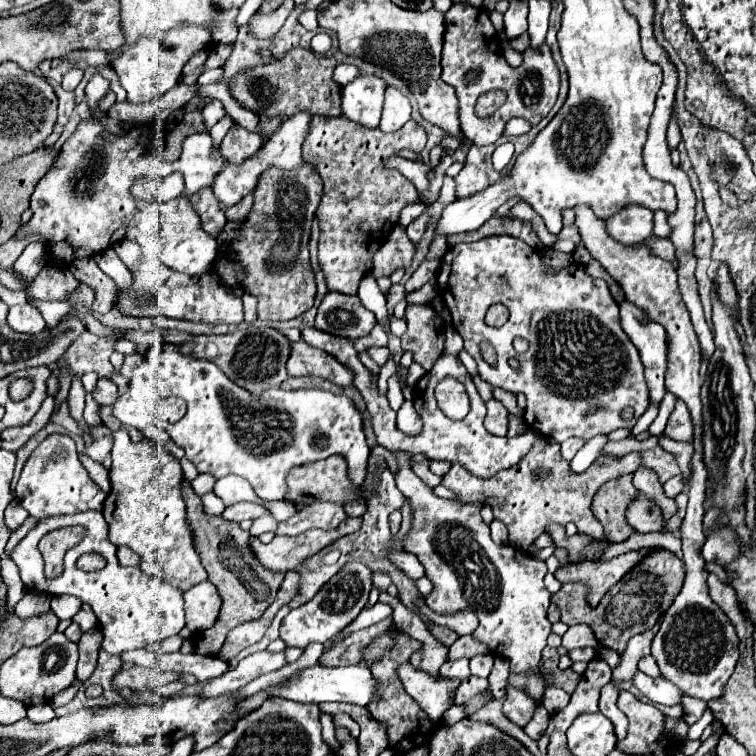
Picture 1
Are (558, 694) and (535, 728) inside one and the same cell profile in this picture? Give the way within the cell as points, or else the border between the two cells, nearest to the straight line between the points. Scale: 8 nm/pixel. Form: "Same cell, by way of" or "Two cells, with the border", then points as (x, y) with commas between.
Two cells, with the border (541, 704), (542, 706), (544, 706), (544, 708), (546, 708), (546, 710), (548, 710), (548, 712), (550, 712), (551, 715)

